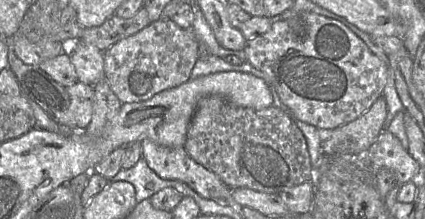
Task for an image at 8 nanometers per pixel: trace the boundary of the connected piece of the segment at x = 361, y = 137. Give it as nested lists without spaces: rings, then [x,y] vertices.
[[[380,97],[354,121],[336,127],[331,132],[328,132],[328,129],[319,129],[322,133],[323,156],[364,155],[383,131],[386,116],[386,100]]]

